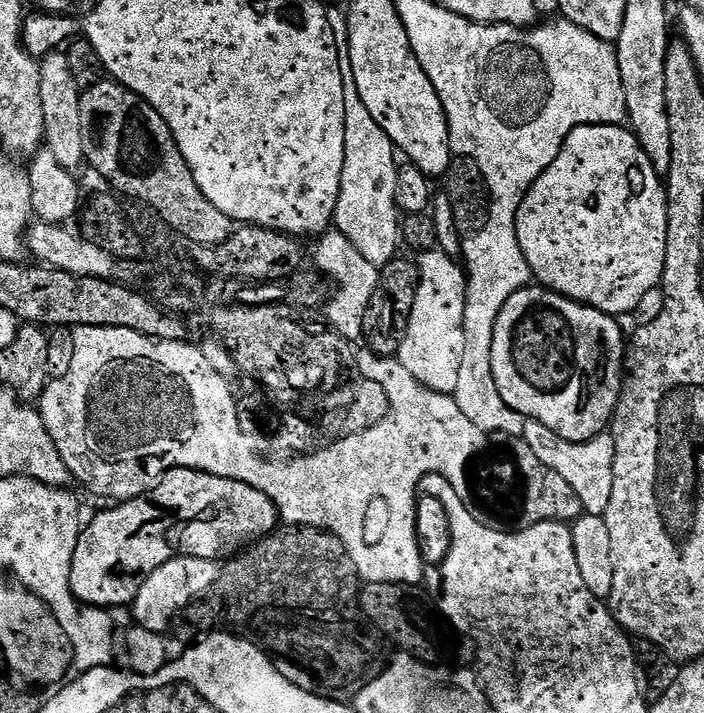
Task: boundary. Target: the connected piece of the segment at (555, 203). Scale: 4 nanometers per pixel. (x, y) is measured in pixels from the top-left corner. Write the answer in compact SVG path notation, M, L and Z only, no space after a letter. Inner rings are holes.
M587 124L578 126L566 138L558 158L550 162L550 166L536 179L534 186L522 198L522 206L518 206L516 233L518 246L522 246L522 254L526 254L526 262L530 266L535 283L557 292L559 296L569 296L580 304L596 308L613 318L632 314L642 298L650 290L654 290L664 279L664 263L666 262L666 218L668 217L668 193L662 177L646 158L646 150L638 142L638 138L627 127L619 124Z

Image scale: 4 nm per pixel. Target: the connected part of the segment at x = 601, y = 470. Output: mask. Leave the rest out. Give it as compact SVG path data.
M525 419L523 440L550 470L558 470L566 482L582 498L582 506L585 513L596 516L603 516L606 506L610 506L610 494L614 490L614 442L611 435L601 434L583 440L577 444L554 434L550 426L542 426L542 422L537 420Z

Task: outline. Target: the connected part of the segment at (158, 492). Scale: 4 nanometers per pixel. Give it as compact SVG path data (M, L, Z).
M171 468L150 491L108 507L112 508L98 513L80 529L70 566L70 590L81 604L109 610L117 610L123 604L124 607L131 605L144 579L174 558L189 556L224 562L263 540L278 527L278 509L262 490L234 478L222 478L193 468Z

